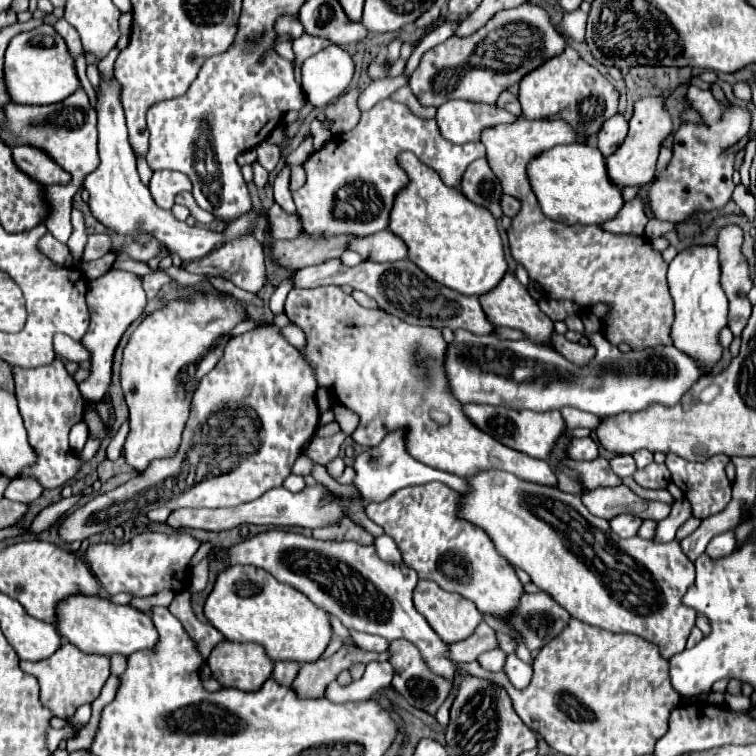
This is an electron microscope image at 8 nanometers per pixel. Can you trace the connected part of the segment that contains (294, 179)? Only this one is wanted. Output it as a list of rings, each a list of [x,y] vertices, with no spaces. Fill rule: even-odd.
[[[296,165],[291,168],[290,185],[292,185],[292,192],[296,189],[300,189],[306,181],[306,173],[304,173],[304,167],[302,165]]]

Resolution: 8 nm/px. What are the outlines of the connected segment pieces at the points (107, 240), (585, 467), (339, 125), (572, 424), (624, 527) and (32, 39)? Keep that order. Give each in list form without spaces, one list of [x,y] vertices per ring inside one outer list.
[[[98,233],[98,235],[88,235],[86,241],[86,251],[88,259],[98,259],[104,253],[108,253],[112,247],[112,235],[110,233]]]
[[[596,457],[592,461],[572,461],[572,469],[576,469],[582,475],[586,489],[622,483],[622,479],[616,477],[616,473],[612,473],[610,461],[604,457]]]
[[[348,89],[342,97],[338,97],[338,101],[330,103],[324,113],[328,119],[332,119],[332,133],[344,133],[356,127],[358,119],[360,119],[360,109],[358,109],[358,89]]]
[[[571,407],[562,408],[560,412],[569,429],[584,427],[594,430],[602,420],[592,413],[580,411]]]
[[[620,515],[620,517],[614,517],[610,521],[612,525],[612,531],[618,535],[618,537],[634,537],[642,525],[642,519],[640,517],[632,517],[632,515]]]
[[[48,23],[28,33],[20,33],[10,41],[6,49],[4,73],[6,73],[8,93],[12,93],[14,103],[52,105],[64,101],[68,95],[80,89],[74,57],[70,55],[66,41]]]

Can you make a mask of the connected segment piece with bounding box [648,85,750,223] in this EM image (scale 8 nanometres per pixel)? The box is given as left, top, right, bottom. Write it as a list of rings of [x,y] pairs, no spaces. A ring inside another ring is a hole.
[[[696,85],[688,87],[686,99],[692,103],[694,111],[698,111],[704,119],[702,125],[686,123],[674,133],[674,157],[668,163],[666,171],[652,183],[648,201],[652,211],[662,221],[680,223],[698,211],[720,209],[728,203],[734,191],[734,155],[724,157],[722,151],[730,145],[736,145],[750,127],[750,113],[740,107],[724,109],[714,99],[712,91],[704,91]]]

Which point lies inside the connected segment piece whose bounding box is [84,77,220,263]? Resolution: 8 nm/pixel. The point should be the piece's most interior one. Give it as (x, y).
(117, 197)

